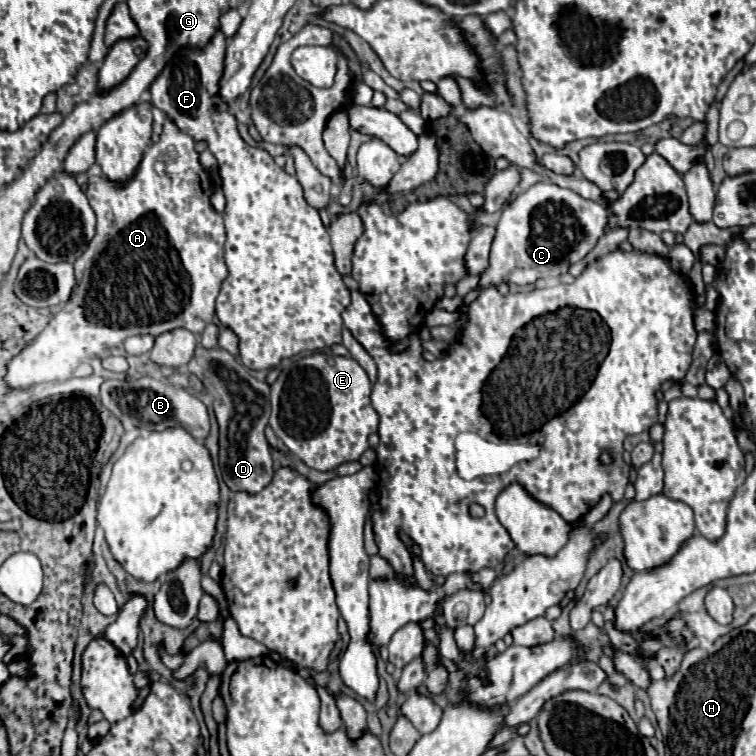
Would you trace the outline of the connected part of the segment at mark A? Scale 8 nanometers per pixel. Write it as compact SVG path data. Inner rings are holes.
M168 119L163 124L159 142L145 150L133 180L125 188L117 188L103 176L91 176L85 194L97 214L97 234L83 256L75 262L77 286L73 288L73 296L51 318L41 336L11 360L5 376L7 384L11 388L27 388L33 384L55 382L69 376L81 362L97 356L99 348L105 350L119 346L125 338L135 334L159 336L175 328L201 334L215 316L215 298L227 278L223 258L225 226L223 214L219 214L209 202L213 191L210 175L201 165L199 152L195 150L195 140ZM167 146L177 150L177 160L167 166L167 172L173 176L159 176L153 166Z

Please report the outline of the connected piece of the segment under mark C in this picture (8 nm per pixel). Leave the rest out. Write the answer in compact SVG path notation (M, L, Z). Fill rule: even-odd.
M537 182L519 194L503 210L489 256L489 268L481 274L481 286L513 282L517 286L535 284L539 278L567 274L573 264L583 260L607 230L607 208L581 198L569 188L553 182Z

